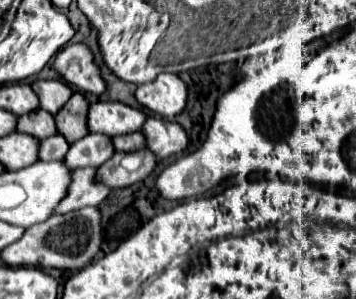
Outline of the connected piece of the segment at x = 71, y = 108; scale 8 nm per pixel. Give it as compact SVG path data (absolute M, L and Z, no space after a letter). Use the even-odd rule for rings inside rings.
M74 93L64 107L58 111L58 115L54 117L56 121L56 131L66 137L68 143L74 143L78 139L82 139L88 133L86 127L86 115L88 115L88 101L84 99L82 93Z

